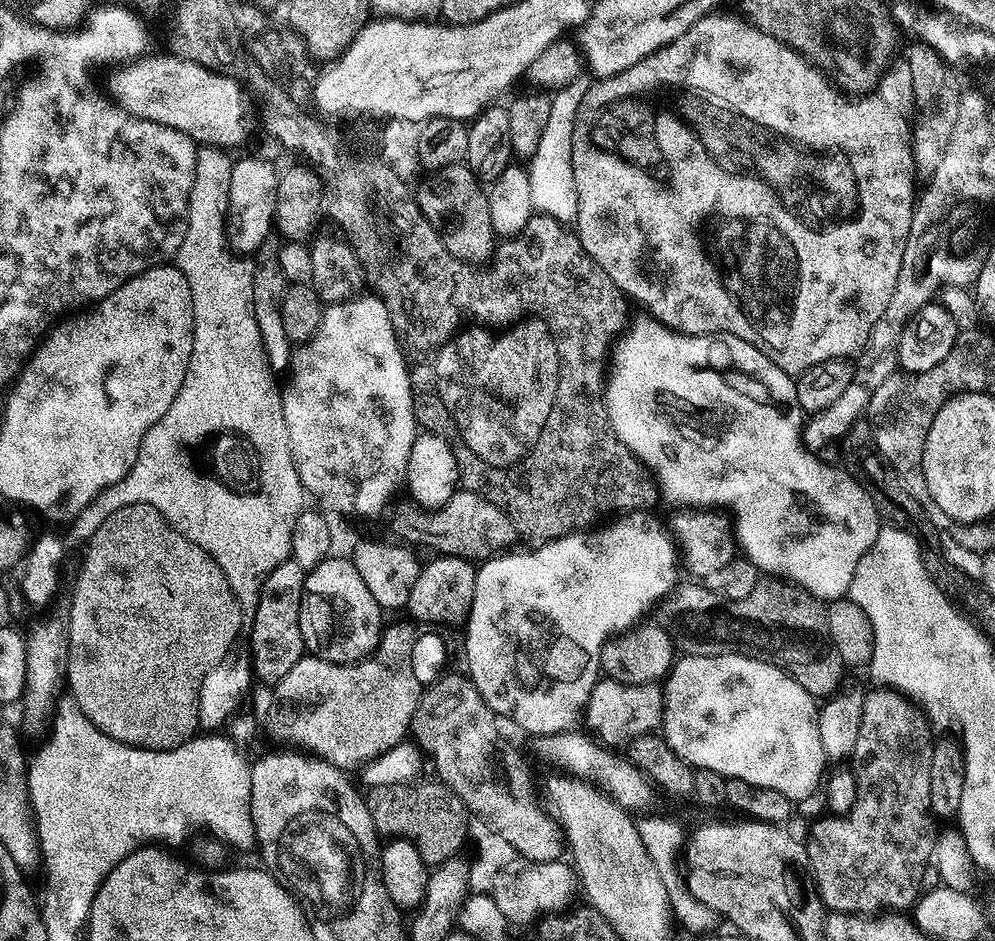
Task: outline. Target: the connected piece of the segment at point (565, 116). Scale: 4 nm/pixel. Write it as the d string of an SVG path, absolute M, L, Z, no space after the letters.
M576 79L552 96L550 119L546 122L546 130L542 132L542 142L538 144L538 150L530 158L530 165L527 167L533 209L539 215L560 220L566 225L571 225L578 214L578 190L574 188L572 139L576 115L582 106L582 98L586 98L590 87L589 81L585 80Z

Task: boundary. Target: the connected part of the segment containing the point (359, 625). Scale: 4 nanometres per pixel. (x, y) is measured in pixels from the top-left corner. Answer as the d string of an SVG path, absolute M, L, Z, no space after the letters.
M333 554L305 575L300 625L305 649L311 655L335 664L357 664L380 645L384 616L351 559Z

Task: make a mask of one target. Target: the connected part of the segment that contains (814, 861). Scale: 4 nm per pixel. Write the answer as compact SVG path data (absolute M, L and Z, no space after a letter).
M876 686L873 689L872 693L869 691L864 697L862 722L858 729L857 742L854 743L850 757L850 767L852 773L856 776L856 785L858 786L858 794L856 795L854 806L850 811L843 814L824 814L824 817L813 826L808 840L806 839L810 879L814 885L814 891L819 894L820 901L828 912L880 914L885 910L911 909L921 895L922 887L920 888L920 883L924 880L924 871L928 868L928 860L930 864L936 850L938 827L936 828L937 821L933 817L932 807L930 806L930 766L932 765L934 738L931 736L933 733L930 731L928 718L908 697L883 686Z

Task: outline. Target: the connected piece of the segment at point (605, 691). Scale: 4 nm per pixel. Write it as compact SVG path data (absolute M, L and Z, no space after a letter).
M597 680L588 699L587 731L599 743L612 750L628 746L636 736L652 734L661 727L664 716L664 694L660 684L623 684L617 680Z

